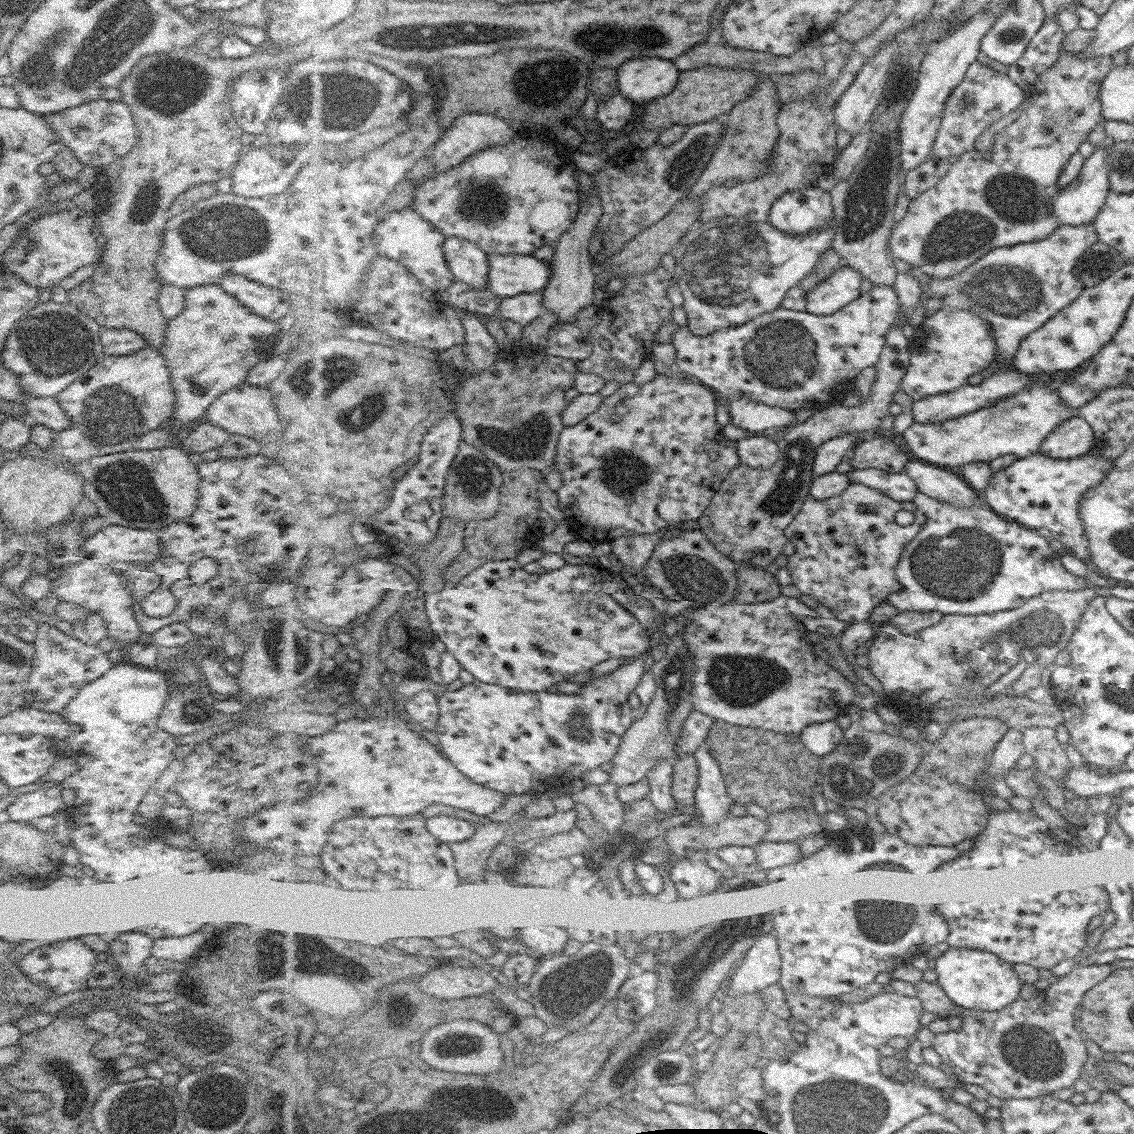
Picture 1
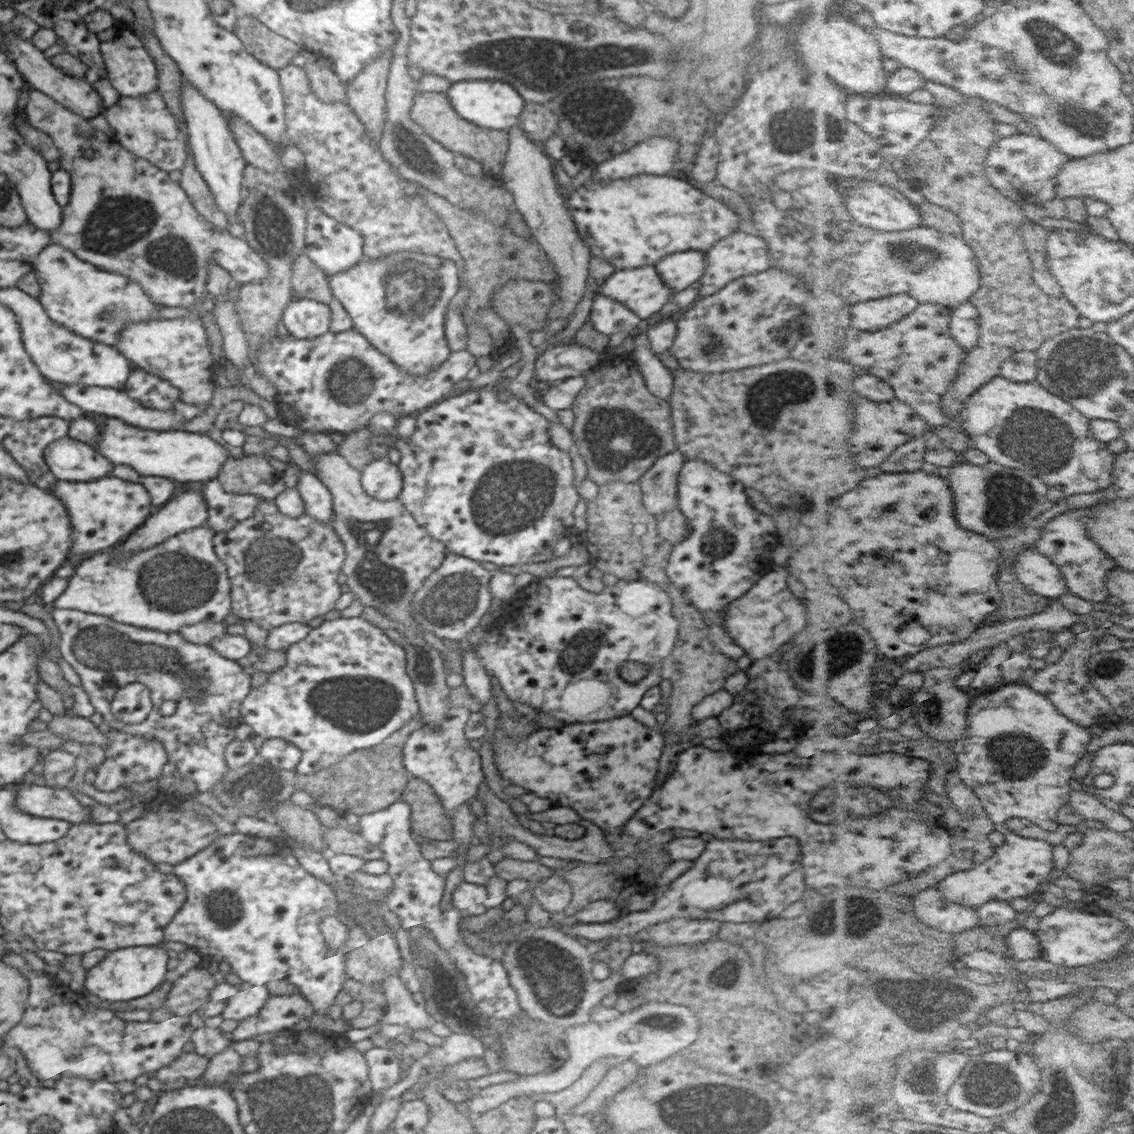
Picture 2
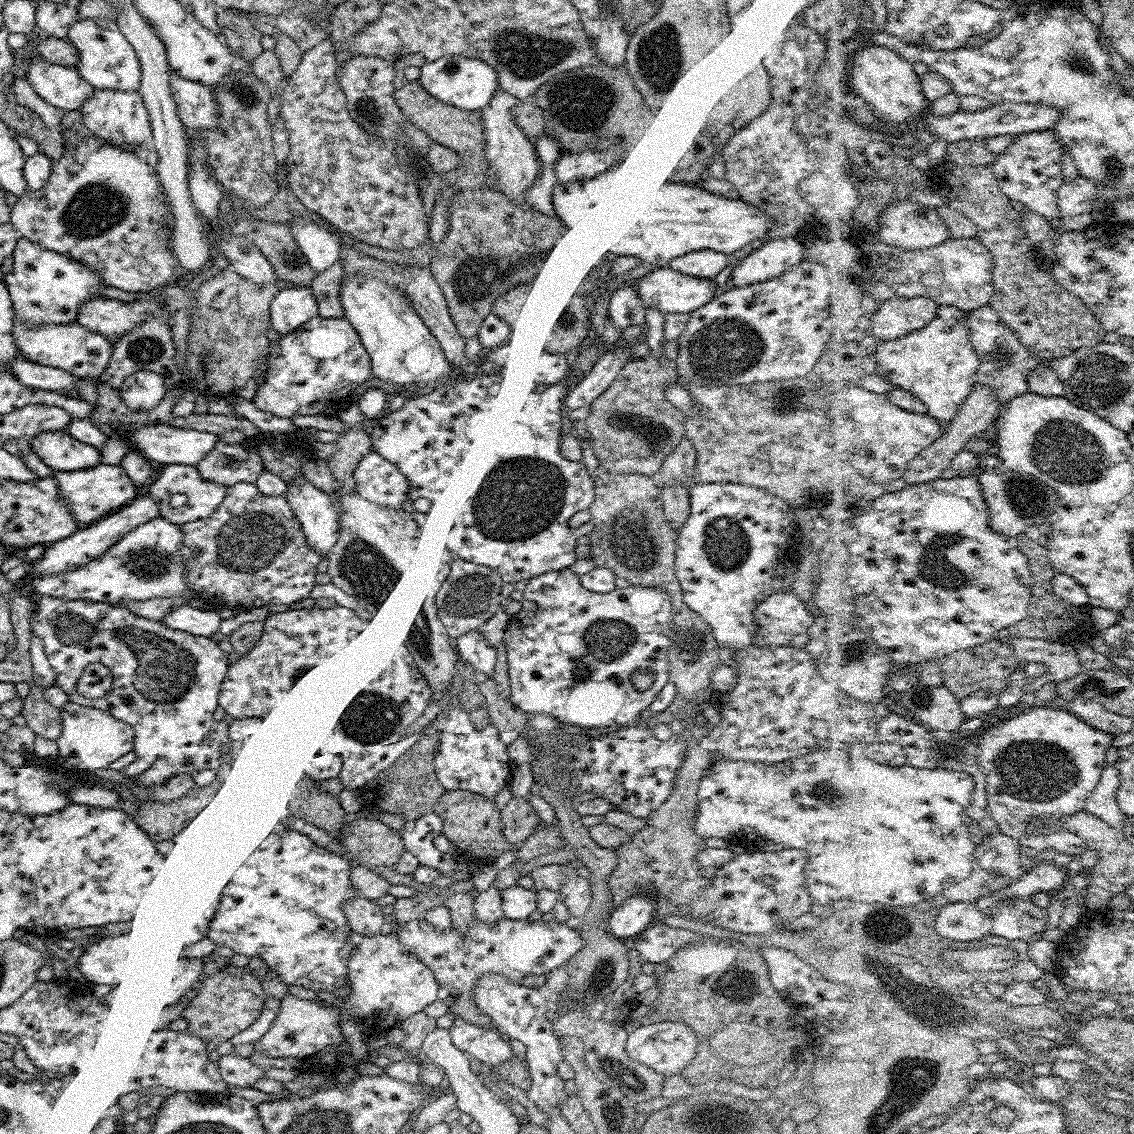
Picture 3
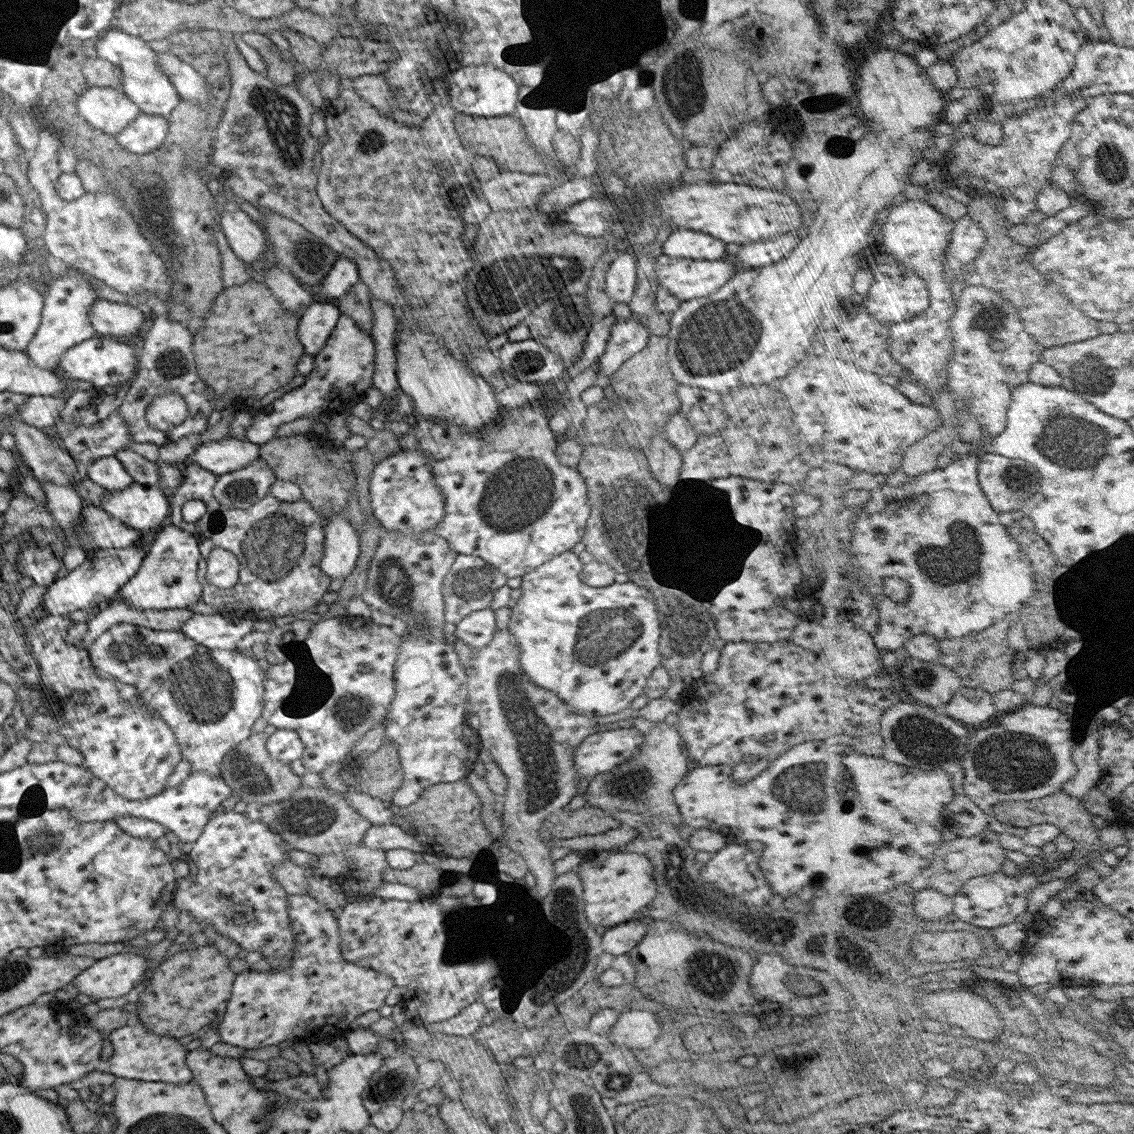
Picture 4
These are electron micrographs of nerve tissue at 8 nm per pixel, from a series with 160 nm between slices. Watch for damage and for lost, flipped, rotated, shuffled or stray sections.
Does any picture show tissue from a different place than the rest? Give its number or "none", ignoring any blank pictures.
none

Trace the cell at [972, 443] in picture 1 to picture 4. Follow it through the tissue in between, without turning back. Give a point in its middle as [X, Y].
[222, 457]

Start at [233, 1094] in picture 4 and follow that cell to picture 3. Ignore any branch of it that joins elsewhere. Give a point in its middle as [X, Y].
[237, 1071]

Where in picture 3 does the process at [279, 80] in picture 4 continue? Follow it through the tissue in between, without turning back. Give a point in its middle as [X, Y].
[243, 40]

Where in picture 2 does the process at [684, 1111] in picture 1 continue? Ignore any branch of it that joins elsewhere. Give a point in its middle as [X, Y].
[412, 1117]

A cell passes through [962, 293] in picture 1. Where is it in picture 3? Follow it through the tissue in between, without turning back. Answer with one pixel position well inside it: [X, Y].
[46, 288]

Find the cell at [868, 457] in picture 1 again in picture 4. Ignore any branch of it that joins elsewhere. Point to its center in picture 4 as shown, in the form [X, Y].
[241, 490]

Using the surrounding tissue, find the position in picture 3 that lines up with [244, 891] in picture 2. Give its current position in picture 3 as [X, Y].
[289, 902]

